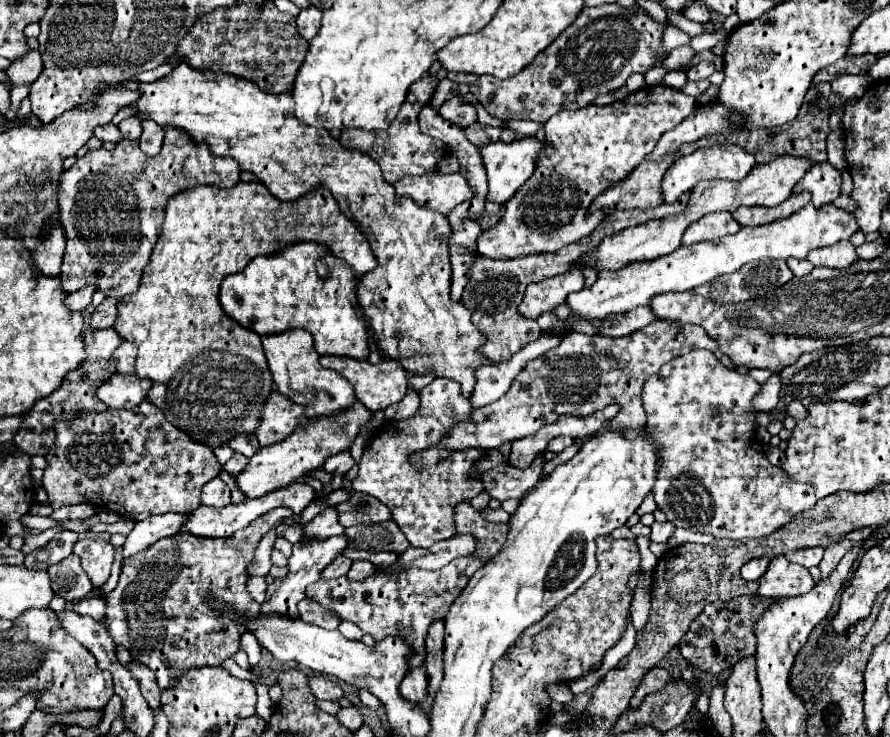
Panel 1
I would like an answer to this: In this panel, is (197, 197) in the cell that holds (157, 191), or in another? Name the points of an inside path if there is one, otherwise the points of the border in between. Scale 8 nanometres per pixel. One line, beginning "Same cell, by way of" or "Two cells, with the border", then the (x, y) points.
Two cells, with the border (154, 246), (157, 244), (161, 234), (165, 209), (171, 197), (193, 189), (193, 187), (215, 186), (221, 189), (228, 189), (241, 182)

